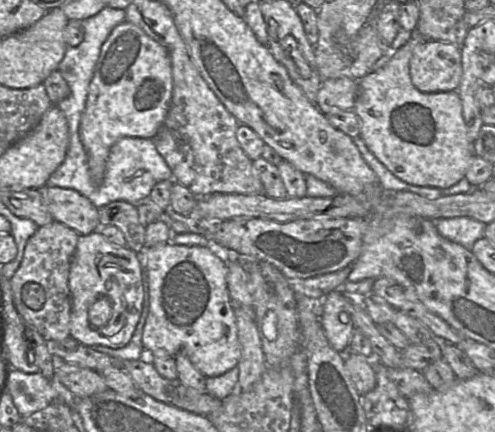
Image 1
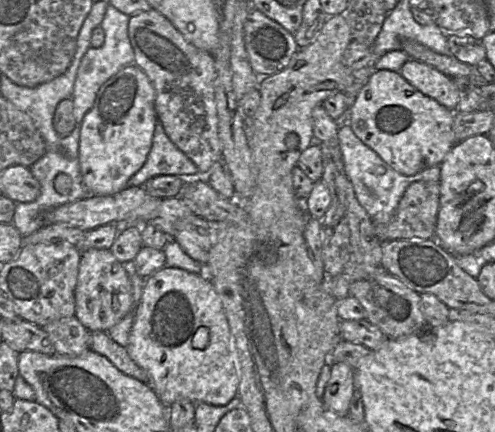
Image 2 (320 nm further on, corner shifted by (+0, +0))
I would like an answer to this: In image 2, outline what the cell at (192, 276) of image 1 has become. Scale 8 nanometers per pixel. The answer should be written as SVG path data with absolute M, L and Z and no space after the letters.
M164 266L148 277L135 309L126 350L131 359L148 373L149 386L167 406L179 399L187 399L195 405L204 402L223 406L238 394L239 360L233 347L228 321L218 293L202 274Z

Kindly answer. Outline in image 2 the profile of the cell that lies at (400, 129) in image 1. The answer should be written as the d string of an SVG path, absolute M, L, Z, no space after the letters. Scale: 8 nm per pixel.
M374 69L365 84L352 99L349 125L355 135L374 150L391 168L411 176L425 168L439 166L454 146L454 111L413 87L399 71Z

